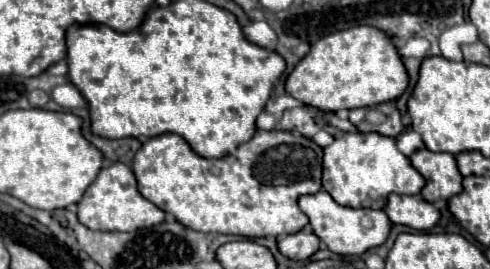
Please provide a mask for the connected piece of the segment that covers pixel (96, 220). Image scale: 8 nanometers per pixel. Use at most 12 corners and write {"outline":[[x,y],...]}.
{"outline":[[124,163],[102,167],[76,207],[96,231],[164,221]]}

